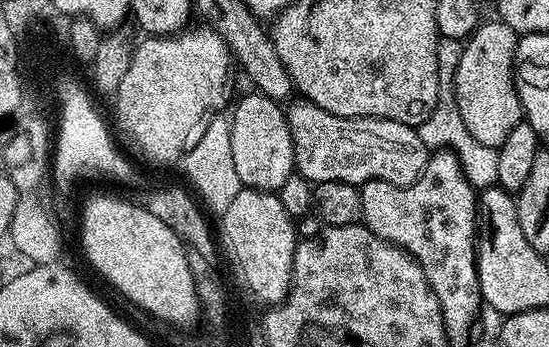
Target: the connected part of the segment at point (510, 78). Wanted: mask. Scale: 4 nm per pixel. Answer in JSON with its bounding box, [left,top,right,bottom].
[454,19,524,149]

